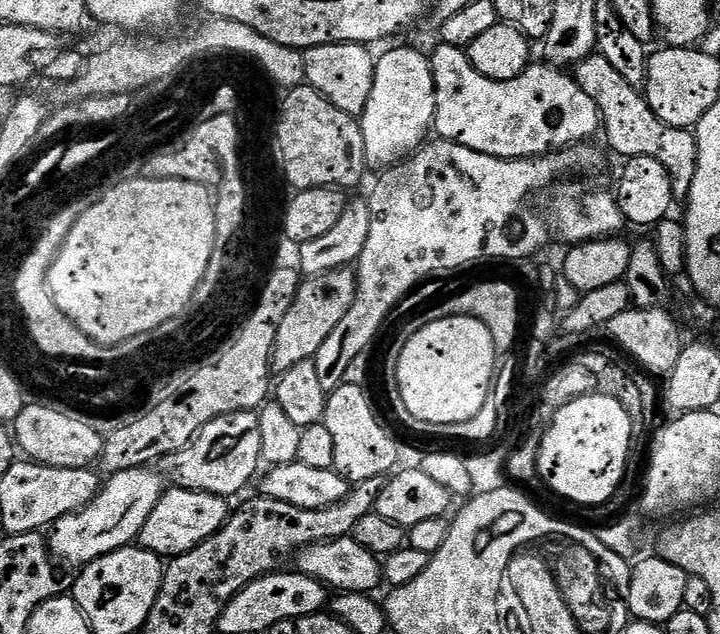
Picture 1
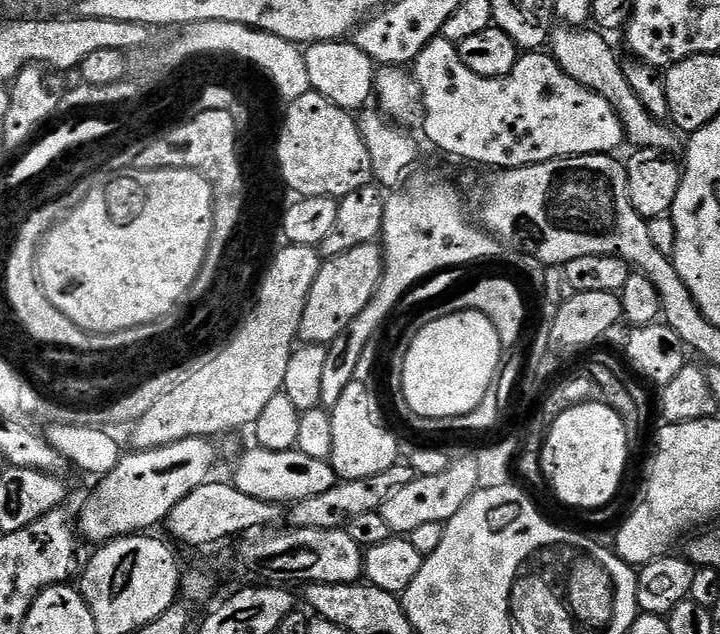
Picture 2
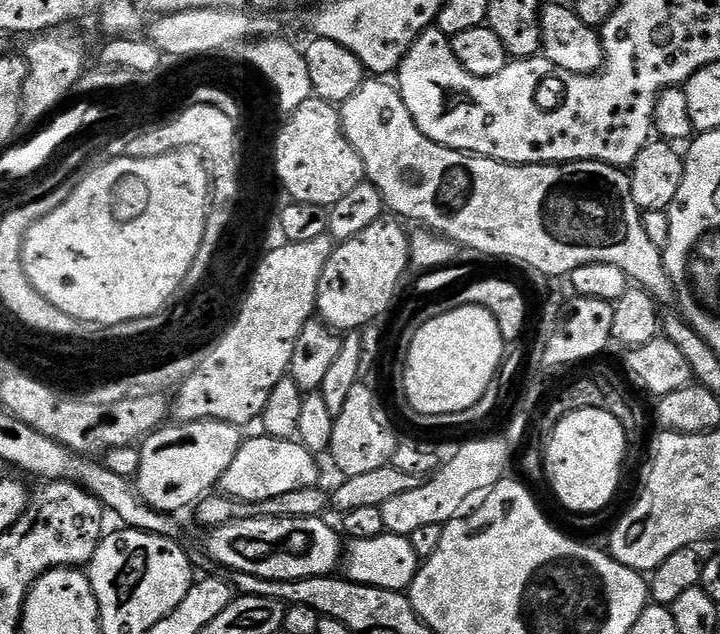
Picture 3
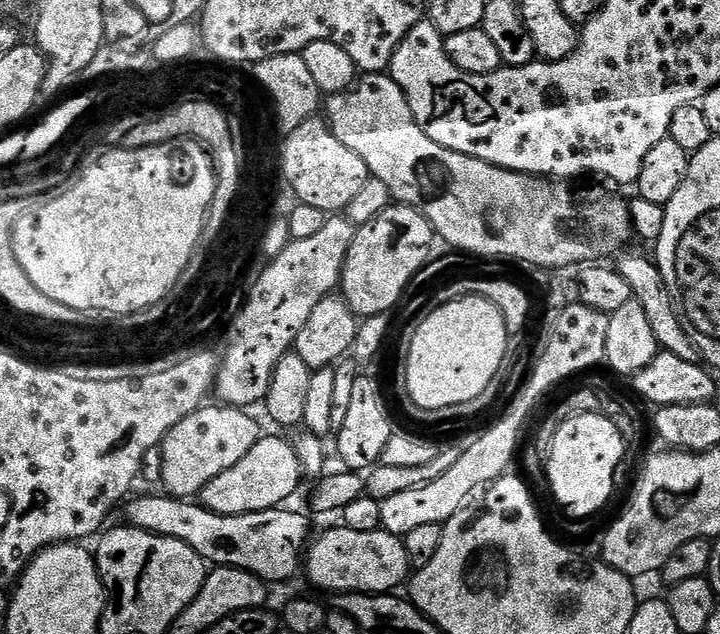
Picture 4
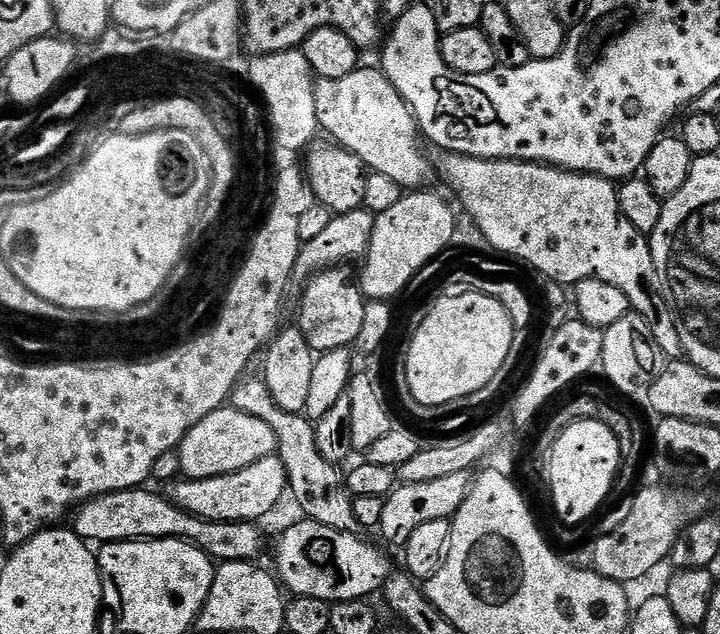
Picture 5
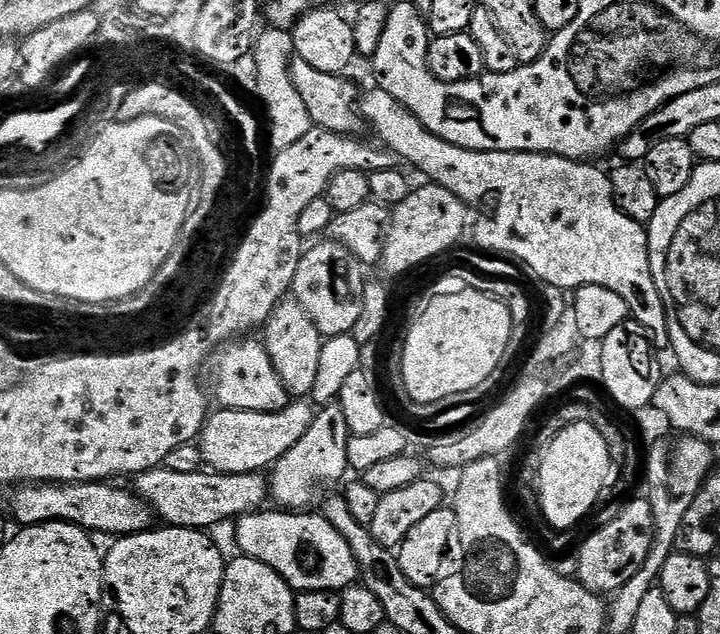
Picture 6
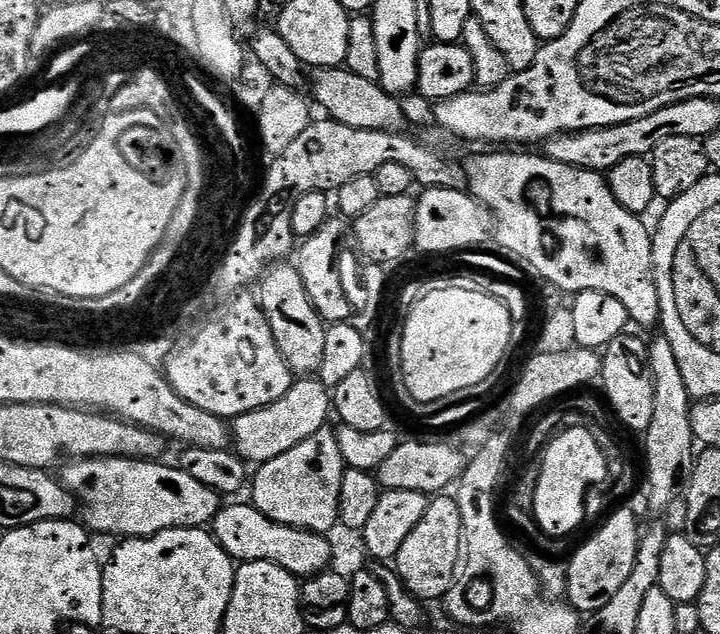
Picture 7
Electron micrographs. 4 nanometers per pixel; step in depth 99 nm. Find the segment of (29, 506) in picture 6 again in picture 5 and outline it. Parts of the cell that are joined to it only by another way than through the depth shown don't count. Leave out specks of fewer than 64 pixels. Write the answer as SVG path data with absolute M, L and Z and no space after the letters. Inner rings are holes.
M144 486L127 488L84 501L75 509L76 521L70 524L71 531L85 542L100 540L101 545L113 544L119 540L187 540L216 562L255 561L256 555L263 550L264 536L256 529L255 523L221 524L218 520L203 520L173 504L167 495L159 496L146 489Z

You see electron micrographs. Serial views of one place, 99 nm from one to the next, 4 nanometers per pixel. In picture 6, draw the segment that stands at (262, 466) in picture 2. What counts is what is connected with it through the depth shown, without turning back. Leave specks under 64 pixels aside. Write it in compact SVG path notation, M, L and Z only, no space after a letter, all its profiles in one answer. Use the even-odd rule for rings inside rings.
M169 466L142 472L134 480L134 491L160 516L165 525L173 528L198 528L212 530L215 524L235 521L265 507L264 499L270 496L270 484L261 473L221 474L204 472L175 472ZM264 479L264 480L263 480Z

